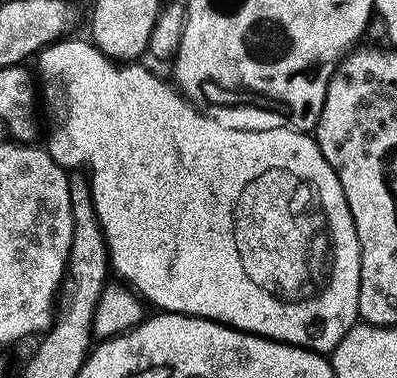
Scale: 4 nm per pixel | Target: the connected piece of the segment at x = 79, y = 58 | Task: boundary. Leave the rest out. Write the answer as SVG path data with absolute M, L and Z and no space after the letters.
M67 37L65 40L51 42L48 46L43 46L37 55L38 70L37 77L40 79L40 94L50 105L50 122L54 127L50 130L50 143L48 149L52 160L56 160L56 164L65 166L67 171L74 172L84 167L85 173L90 180L90 191L92 192L92 200L96 208L96 216L102 225L102 235L106 237L106 252L109 255L109 269L119 274L121 281L125 283L129 289L133 290L143 303L150 302L158 312L168 314L188 314L195 318L207 318L213 322L220 322L224 326L231 326L234 330L242 330L246 334L257 334L259 338L271 338L274 342L286 342L290 346L301 346L304 350L313 350L314 353L323 356L329 355L340 344L340 340L344 340L344 336L359 321L358 317L358 301L360 300L360 244L356 236L356 228L352 220L352 212L348 208L348 200L344 196L344 188L340 188L340 180L336 176L336 172L328 164L328 160L324 160L324 156L320 152L317 141L309 133L303 132L297 128L289 130L286 126L274 126L271 130L237 130L234 126L221 126L214 118L209 118L206 114L201 114L199 107L188 101L169 81L166 82L158 74L153 74L146 66L138 66L142 64L119 64L103 54L93 41L85 40L81 42L78 38Z

